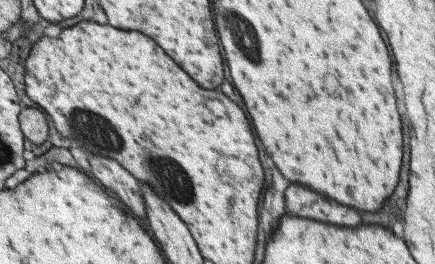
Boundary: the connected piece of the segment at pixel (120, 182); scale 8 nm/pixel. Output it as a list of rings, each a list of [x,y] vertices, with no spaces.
[[[89,155],[90,171],[105,188],[113,190],[119,200],[123,200],[129,210],[133,210],[137,216],[147,218],[145,212],[145,200],[137,194],[139,182],[133,178],[131,172],[127,172],[119,162],[107,158],[107,156]]]

